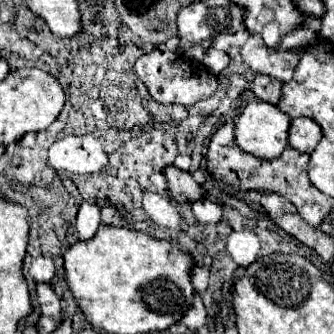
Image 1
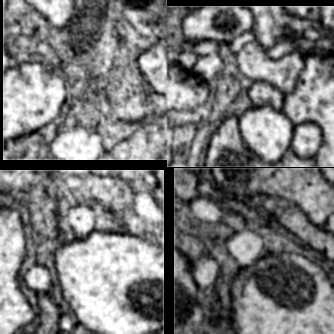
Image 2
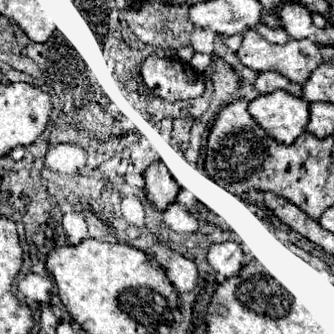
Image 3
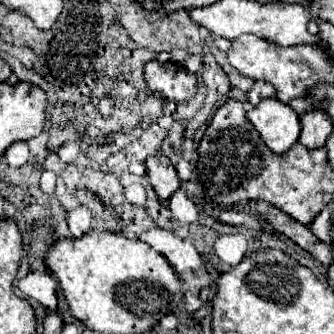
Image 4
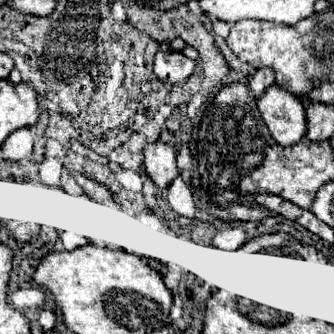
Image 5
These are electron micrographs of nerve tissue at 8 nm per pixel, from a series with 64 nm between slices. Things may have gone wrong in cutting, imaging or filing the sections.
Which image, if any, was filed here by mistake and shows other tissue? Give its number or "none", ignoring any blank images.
none

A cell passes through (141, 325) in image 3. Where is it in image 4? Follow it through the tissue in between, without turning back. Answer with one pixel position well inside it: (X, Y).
(115, 285)

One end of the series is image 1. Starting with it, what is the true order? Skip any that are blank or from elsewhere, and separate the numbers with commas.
1, 2, 3, 4, 5

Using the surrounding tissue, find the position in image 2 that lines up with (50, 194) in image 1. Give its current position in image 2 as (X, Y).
(47, 196)

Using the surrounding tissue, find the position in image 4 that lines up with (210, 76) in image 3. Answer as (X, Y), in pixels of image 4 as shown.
(209, 78)

